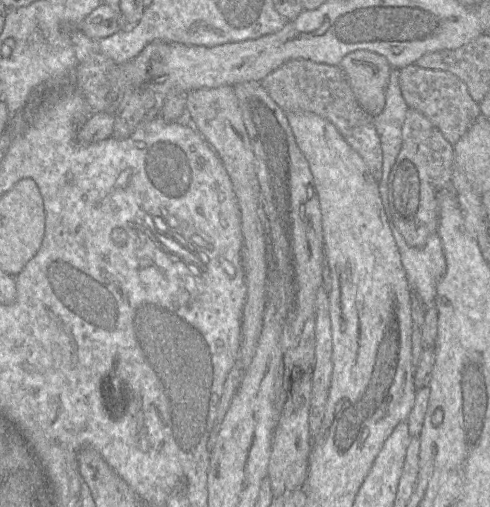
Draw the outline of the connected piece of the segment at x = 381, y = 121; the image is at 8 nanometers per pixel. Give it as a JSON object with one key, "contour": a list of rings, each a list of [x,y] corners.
{"contour":[[[392,68],[384,109],[374,117],[383,154],[382,179],[378,183],[381,197],[387,195],[387,181],[402,146],[402,128],[408,109],[399,84],[399,69]]]}

